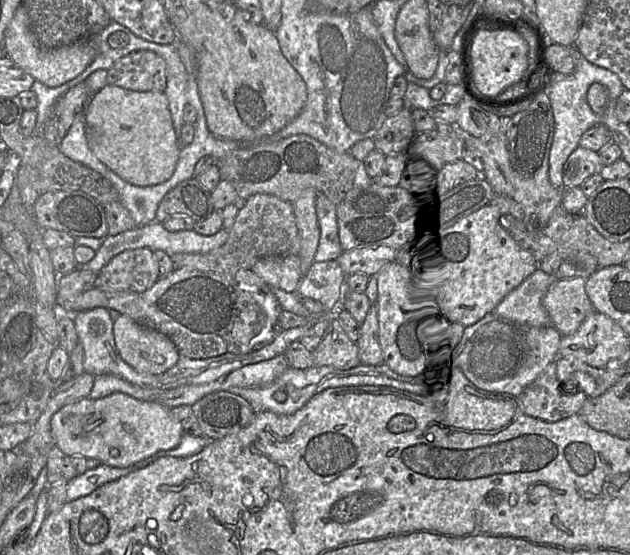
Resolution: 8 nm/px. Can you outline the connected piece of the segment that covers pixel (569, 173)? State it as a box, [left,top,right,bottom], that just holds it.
[562,147,603,189]

